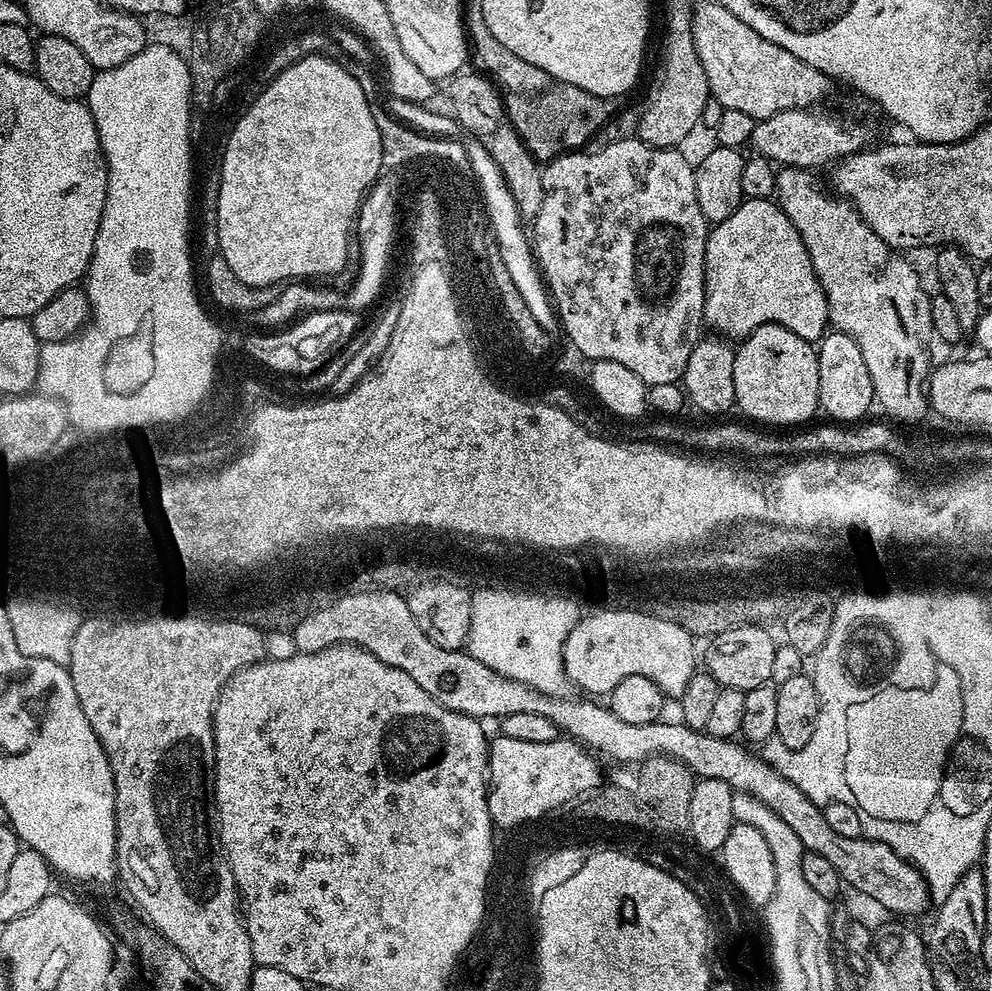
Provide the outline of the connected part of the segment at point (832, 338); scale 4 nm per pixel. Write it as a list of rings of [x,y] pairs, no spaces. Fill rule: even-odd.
[[[835,330],[829,331],[819,341],[818,351],[818,390],[820,391],[820,408],[827,419],[832,422],[860,422],[871,408],[874,408],[874,386],[870,382],[870,370],[866,370],[866,361],[862,358],[862,350],[854,338]]]

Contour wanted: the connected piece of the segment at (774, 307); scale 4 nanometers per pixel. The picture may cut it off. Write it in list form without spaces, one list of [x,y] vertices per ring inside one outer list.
[[[745,199],[730,218],[709,231],[704,263],[704,324],[732,342],[743,340],[763,324],[781,324],[809,342],[825,335],[830,321],[824,291],[794,222],[786,218],[775,199]]]

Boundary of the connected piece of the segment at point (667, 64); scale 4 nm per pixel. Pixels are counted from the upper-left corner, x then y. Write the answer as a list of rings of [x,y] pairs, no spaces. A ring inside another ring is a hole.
[[[676,8],[668,16],[668,33],[664,36],[664,57],[656,68],[656,81],[644,96],[644,109],[636,124],[635,135],[643,144],[655,148],[679,149],[680,143],[698,128],[702,118],[702,106],[710,99],[706,70],[698,58],[698,50],[692,37],[691,11]]]

